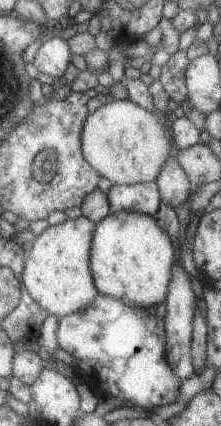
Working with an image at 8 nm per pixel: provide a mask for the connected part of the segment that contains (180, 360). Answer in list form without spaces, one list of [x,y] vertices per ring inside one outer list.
[[[174,262],[173,270],[171,270],[171,282],[169,282],[167,298],[165,298],[165,360],[180,381],[187,380],[196,374],[193,358],[191,358],[193,316],[195,304],[197,304],[195,296],[196,293],[191,288],[191,277],[183,266]]]

